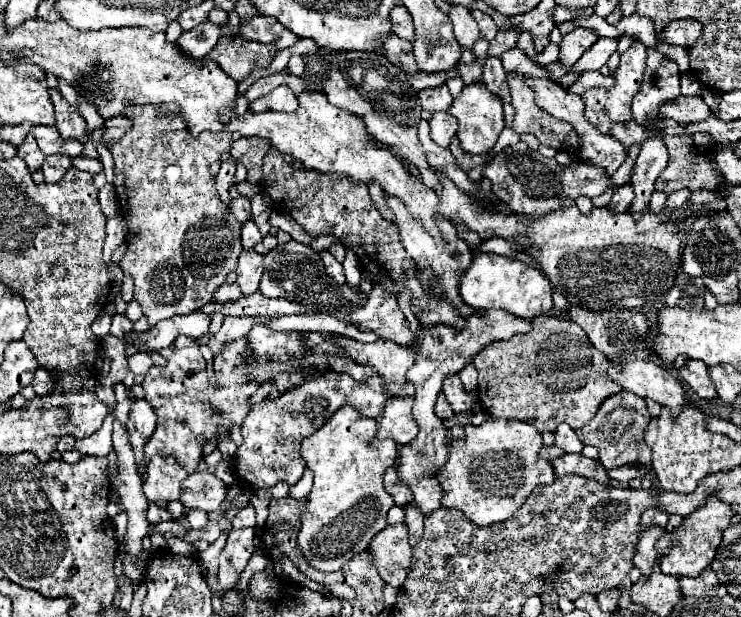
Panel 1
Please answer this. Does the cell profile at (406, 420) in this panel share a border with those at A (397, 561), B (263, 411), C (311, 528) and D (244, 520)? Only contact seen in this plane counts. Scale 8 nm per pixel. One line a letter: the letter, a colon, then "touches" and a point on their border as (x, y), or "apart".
A: apart
B: touches (384, 407)
C: touches (386, 437)
D: apart

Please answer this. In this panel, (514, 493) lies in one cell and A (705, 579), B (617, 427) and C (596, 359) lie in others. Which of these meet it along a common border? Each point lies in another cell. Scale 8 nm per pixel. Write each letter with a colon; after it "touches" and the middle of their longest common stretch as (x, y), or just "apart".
A: apart
B: apart
C: touches (518, 420)

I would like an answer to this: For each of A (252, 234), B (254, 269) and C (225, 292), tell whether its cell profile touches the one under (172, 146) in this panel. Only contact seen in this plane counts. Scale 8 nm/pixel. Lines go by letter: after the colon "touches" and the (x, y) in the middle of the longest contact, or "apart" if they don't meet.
A: touches (240, 237)
B: touches (236, 259)
C: touches (215, 290)

